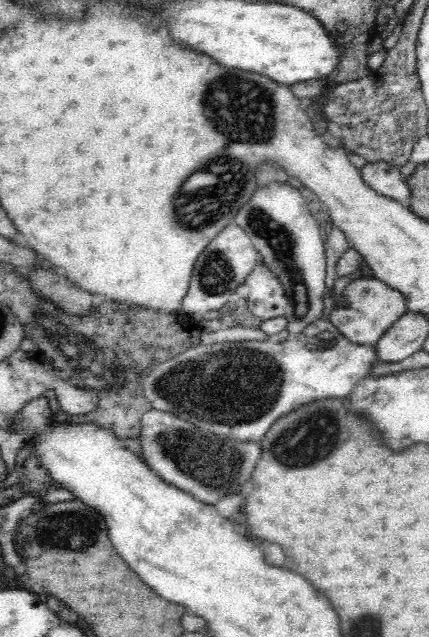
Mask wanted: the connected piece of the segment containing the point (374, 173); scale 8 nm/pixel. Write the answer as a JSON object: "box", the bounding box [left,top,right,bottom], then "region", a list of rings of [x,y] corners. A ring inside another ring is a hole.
{"box":[361,161,410,204],"region":[[[385,161],[367,163],[361,168],[363,180],[381,196],[409,204],[410,186],[401,178],[401,166],[393,166]]]}

